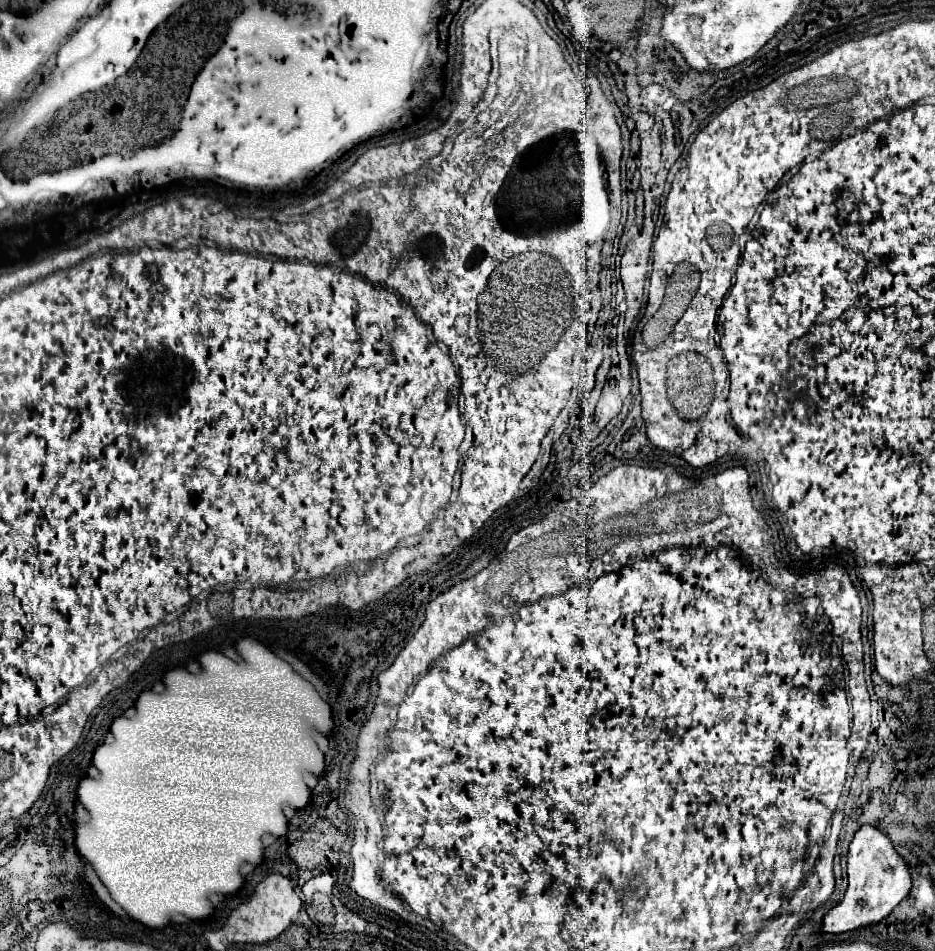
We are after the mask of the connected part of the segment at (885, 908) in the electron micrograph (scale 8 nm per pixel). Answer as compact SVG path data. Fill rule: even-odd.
M864 825L850 843L846 895L836 907L832 907L826 913L820 931L822 933L846 933L846 931L854 931L854 929L860 929L872 923L880 923L910 893L910 887L912 887L910 867L894 851L892 841L880 829Z

